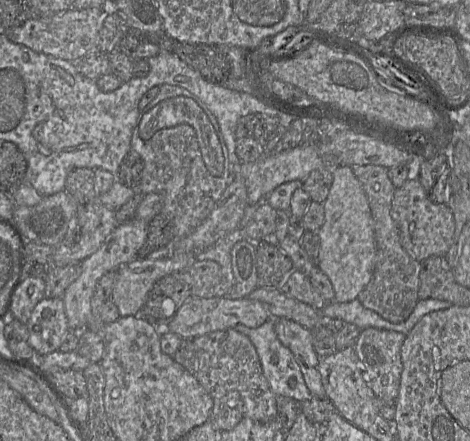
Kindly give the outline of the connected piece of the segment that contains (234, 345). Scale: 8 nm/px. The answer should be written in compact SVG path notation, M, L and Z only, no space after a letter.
M229 328L196 337L192 341L197 356L195 377L212 398L237 391L243 401L244 417L263 423L276 419L278 397L271 391L263 375L256 349L247 336Z

